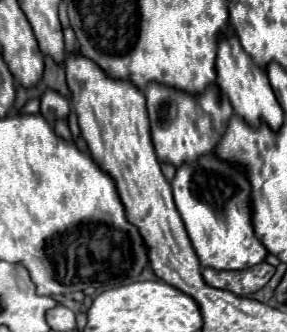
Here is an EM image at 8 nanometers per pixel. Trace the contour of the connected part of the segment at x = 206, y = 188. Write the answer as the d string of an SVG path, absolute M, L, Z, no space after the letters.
M203 155L195 163L179 167L171 187L177 211L181 213L201 267L233 271L253 267L265 259L267 249L255 237L251 225L251 185L239 167L231 167L215 155Z

